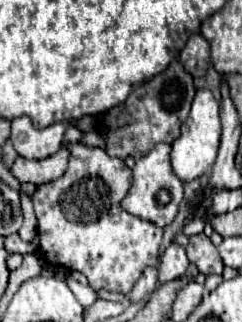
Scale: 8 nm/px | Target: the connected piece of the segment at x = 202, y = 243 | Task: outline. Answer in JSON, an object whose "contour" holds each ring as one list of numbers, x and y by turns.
{"contour":[[197,233,197,235,189,237,187,257,205,275,211,275,211,273,221,275,223,273,223,261,219,257,219,251,205,233]]}

